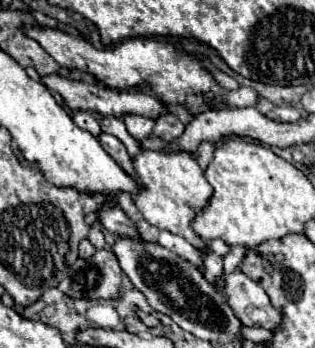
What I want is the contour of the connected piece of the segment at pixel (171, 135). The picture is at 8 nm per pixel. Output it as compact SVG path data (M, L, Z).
M169 111L157 117L155 129L153 129L153 133L157 137L161 137L163 141L175 141L177 137L183 135L183 131L185 131L185 125L177 119L177 115L173 115Z

